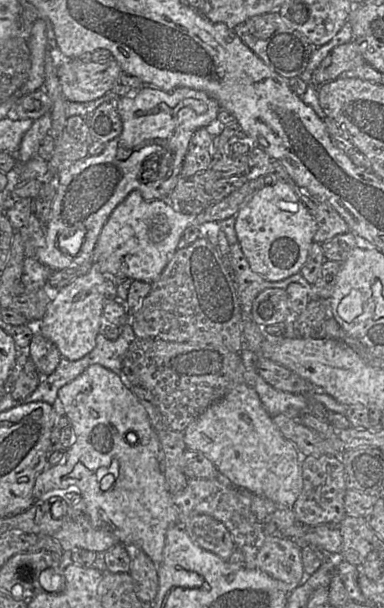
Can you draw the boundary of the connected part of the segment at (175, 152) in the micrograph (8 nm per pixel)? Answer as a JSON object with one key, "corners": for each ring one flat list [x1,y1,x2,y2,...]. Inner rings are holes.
{"corners":[[144,86,131,95,116,98,115,104,122,120,121,134,106,143,105,149,99,155,88,155,73,162,56,176,56,194,52,211,45,227,43,240,39,242,39,247,35,252,35,258,53,272,66,268,91,267,94,249,103,226,114,209,131,191,138,190,145,200,167,200,180,177,182,164,193,133,201,127,206,128,212,121,216,120,221,110,218,102,205,92,186,87,164,91,151,86],[155,153,159,155,157,178,153,181,149,181,149,178,147,178,148,183,143,183,140,181,142,164,144,160],[77,230,85,230,85,238,78,254,71,256,58,247,57,240,60,235,70,236]]}

